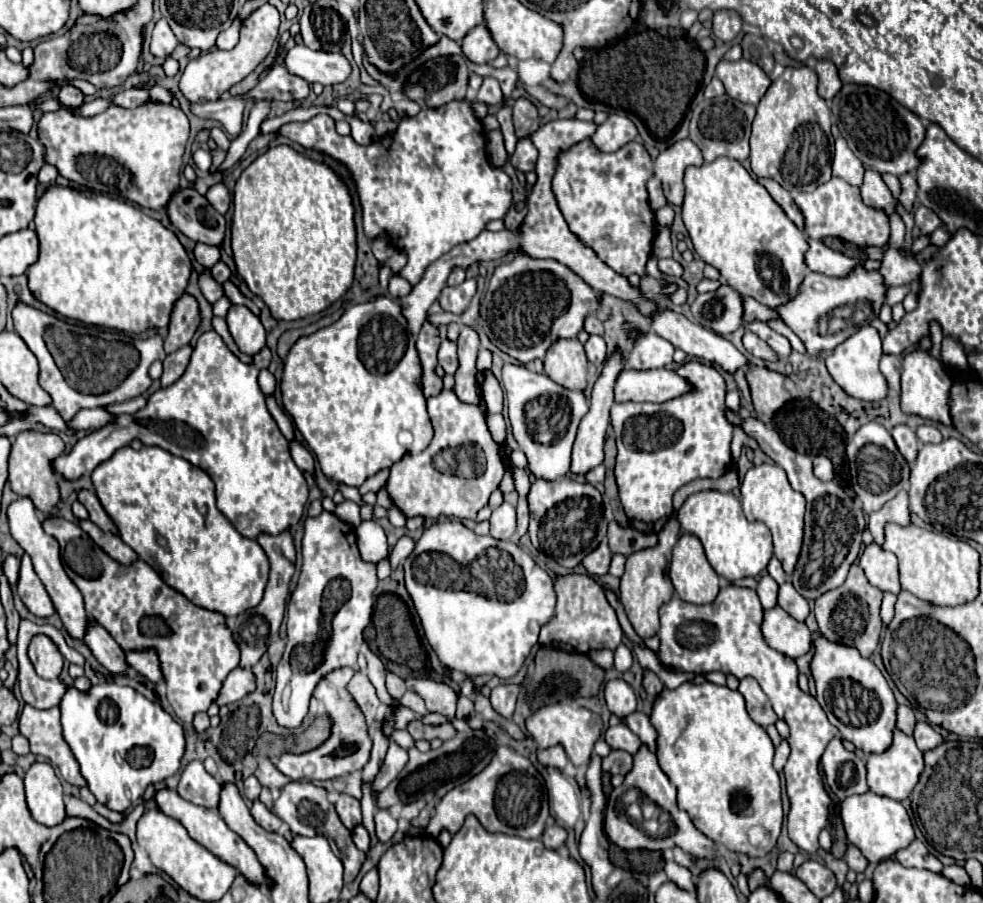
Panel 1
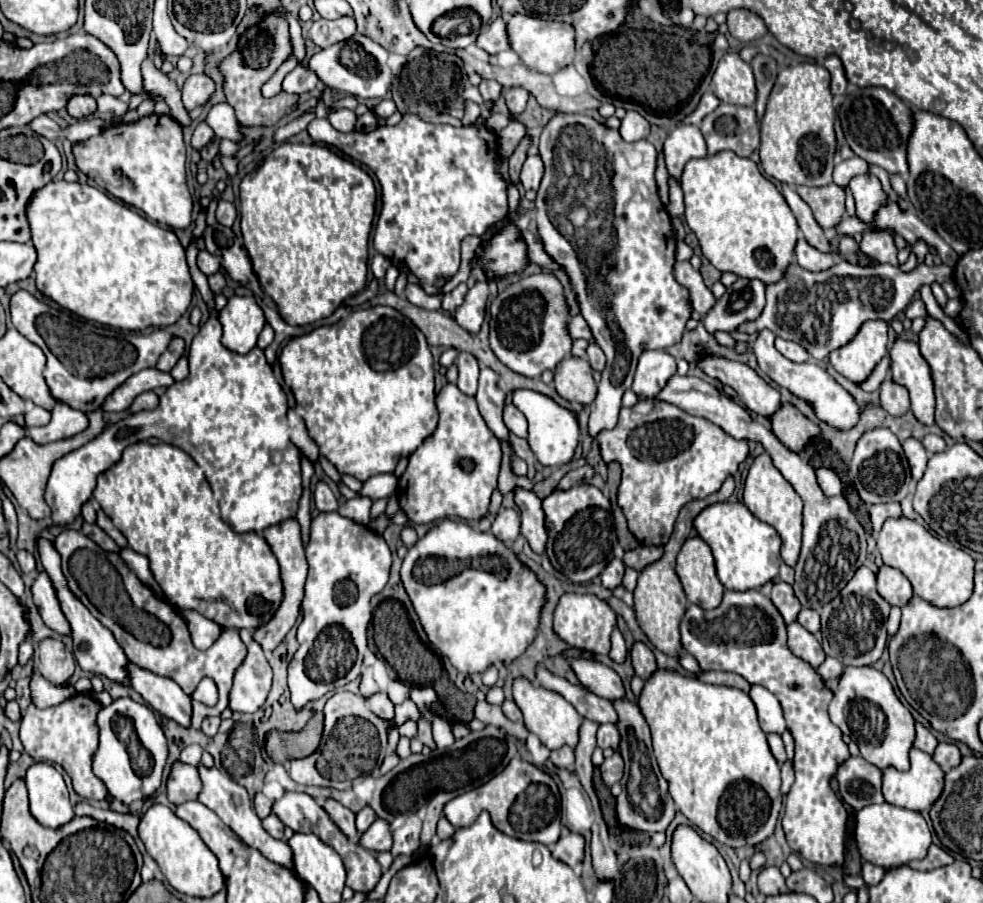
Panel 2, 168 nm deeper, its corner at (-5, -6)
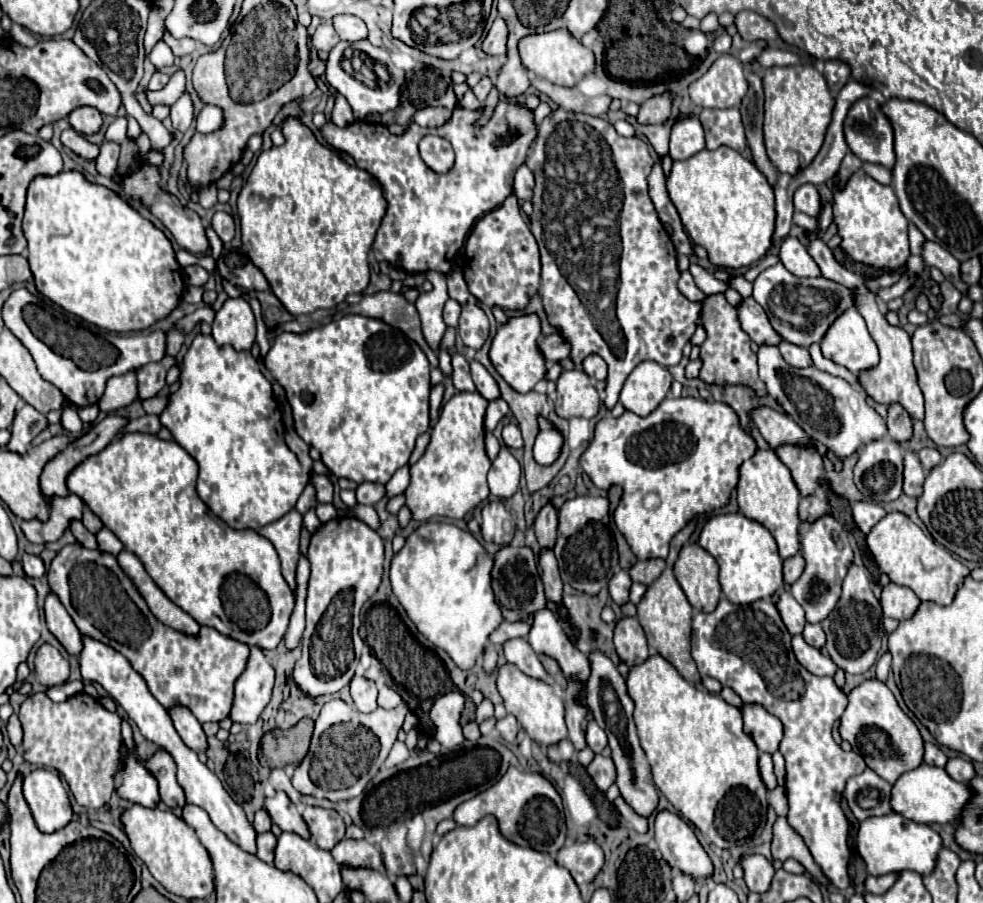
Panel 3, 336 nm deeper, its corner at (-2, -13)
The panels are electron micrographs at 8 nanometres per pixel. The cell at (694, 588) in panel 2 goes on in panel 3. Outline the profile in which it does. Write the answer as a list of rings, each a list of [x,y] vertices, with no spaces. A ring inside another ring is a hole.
[[[685,544],[675,562],[675,578],[687,600],[699,612],[713,612],[719,596],[719,566],[699,544]]]

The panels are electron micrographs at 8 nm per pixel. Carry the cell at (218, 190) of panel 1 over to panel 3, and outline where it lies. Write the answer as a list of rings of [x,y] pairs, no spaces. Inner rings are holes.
[[[217,212],[213,216],[211,226],[213,226],[213,230],[217,232],[217,236],[223,242],[231,242],[233,240],[233,236],[235,236],[235,222],[233,222],[233,218],[227,212]]]

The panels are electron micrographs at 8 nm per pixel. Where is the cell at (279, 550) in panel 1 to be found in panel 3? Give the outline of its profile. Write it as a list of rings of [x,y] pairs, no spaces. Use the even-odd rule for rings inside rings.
[[[293,508],[291,512],[287,512],[287,516],[271,522],[259,530],[261,536],[265,536],[273,542],[273,546],[279,554],[279,560],[281,560],[283,578],[287,580],[291,590],[295,590],[295,568],[297,568],[297,560],[299,560],[301,528],[303,528],[303,516]]]

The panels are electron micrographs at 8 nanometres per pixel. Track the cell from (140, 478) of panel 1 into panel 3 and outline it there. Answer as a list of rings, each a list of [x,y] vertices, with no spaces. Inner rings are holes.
[[[127,432],[123,438],[111,440],[99,454],[77,464],[67,476],[67,488],[103,520],[103,524],[123,542],[125,550],[131,550],[141,558],[145,570],[165,596],[201,626],[211,626],[249,646],[273,650],[283,640],[289,626],[295,594],[283,580],[277,552],[265,536],[251,528],[233,530],[205,506],[195,490],[195,464],[197,462],[175,440]]]

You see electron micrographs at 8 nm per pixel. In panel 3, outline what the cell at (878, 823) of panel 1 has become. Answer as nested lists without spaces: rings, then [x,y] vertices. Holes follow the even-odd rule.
[[[901,814],[867,818],[861,822],[857,832],[857,850],[865,860],[871,876],[883,876],[889,872],[905,872],[905,870],[913,870],[927,876],[933,872],[941,848],[943,840],[935,830],[931,830],[927,824],[907,820]]]

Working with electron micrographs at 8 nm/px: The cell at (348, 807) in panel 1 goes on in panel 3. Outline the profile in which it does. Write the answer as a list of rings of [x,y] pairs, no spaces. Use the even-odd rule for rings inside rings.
[[[307,806],[301,816],[309,828],[309,842],[315,846],[331,850],[339,840],[345,838],[345,824],[335,810]]]

